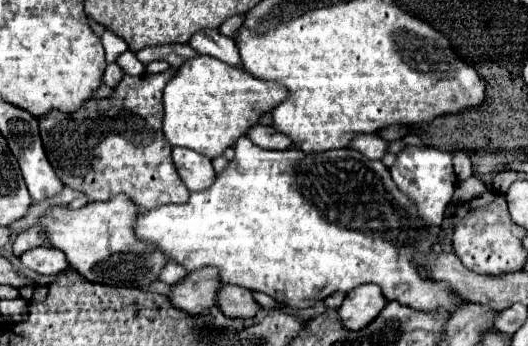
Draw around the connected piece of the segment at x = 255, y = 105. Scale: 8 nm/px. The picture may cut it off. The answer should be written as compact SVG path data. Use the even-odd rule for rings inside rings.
M195 55L175 69L163 91L163 135L171 145L199 151L213 159L233 145L263 111L273 109L287 97L285 87L257 79L241 67L227 65L209 55Z

